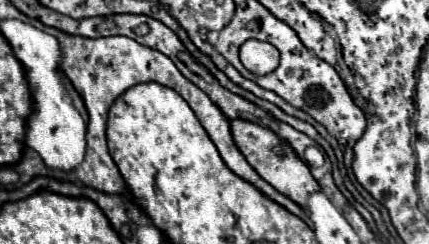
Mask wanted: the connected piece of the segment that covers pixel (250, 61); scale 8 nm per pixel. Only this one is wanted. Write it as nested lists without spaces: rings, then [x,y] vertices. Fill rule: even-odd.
[[[246,41],[240,49],[242,65],[254,75],[272,73],[278,67],[278,59],[280,59],[280,53],[276,47],[270,47],[270,43]]]

